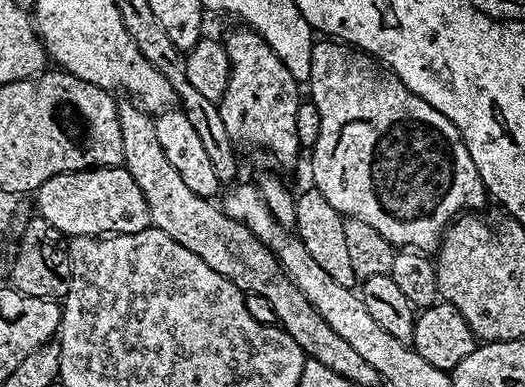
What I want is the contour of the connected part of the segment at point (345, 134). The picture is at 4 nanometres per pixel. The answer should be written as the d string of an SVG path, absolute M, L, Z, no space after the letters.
M317 40L313 43L311 52L311 72L307 79L307 85L311 93L311 101L319 108L321 123L319 124L319 140L311 147L313 154L313 182L312 185L322 194L327 196L327 204L335 208L345 218L358 218L365 223L371 224L375 232L383 236L395 248L412 248L416 251L433 252L440 246L442 237L454 218L462 212L477 212L482 208L481 205L487 202L487 191L483 180L479 176L479 168L475 168L475 160L471 160L471 152L467 152L467 144L462 140L459 128L443 116L427 100L415 96L403 80L399 80L382 63L378 62L371 54L366 54L364 50L358 50L357 47L348 45L340 40Z

